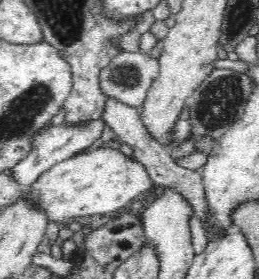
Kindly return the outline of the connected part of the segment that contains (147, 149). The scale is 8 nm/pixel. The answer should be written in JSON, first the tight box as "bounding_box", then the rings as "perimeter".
{"bounding_box":[101,95,229,242],"perimeter":[[[105,95],[104,110],[101,118],[105,120],[105,124],[108,124],[114,130],[114,134],[118,136],[121,142],[132,148],[132,158],[140,164],[140,167],[146,169],[150,183],[154,183],[154,186],[158,189],[170,189],[176,192],[188,203],[188,207],[192,209],[191,214],[200,220],[200,226],[204,228],[204,236],[209,242],[225,238],[228,235],[229,232],[220,227],[219,224],[216,224],[214,220],[214,212],[208,201],[201,171],[188,170],[188,168],[182,168],[180,164],[176,164],[176,161],[171,157],[170,148],[162,146],[157,140],[147,134],[136,107],[128,105],[120,99]]]}

